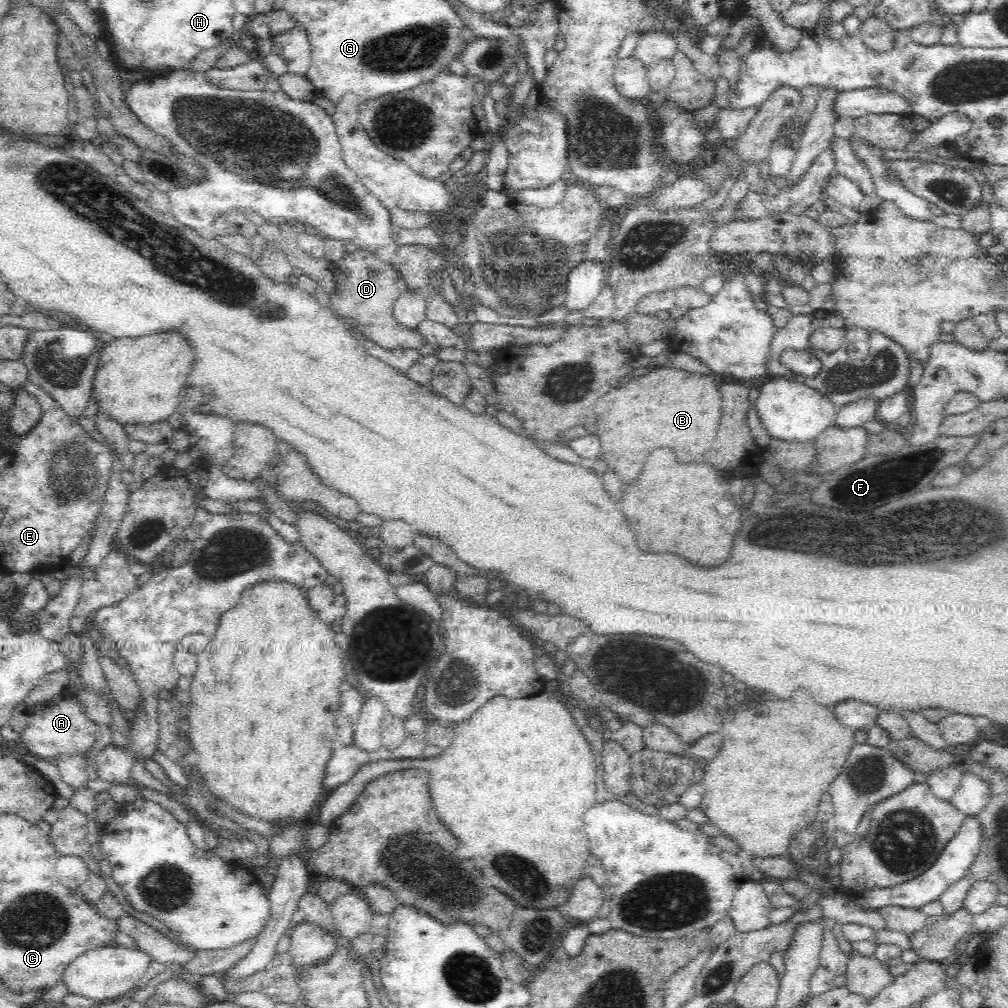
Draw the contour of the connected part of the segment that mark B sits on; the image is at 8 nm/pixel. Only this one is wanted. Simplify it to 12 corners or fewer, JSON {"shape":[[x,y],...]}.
{"shape":[[650,368],[598,399],[624,484],[656,448],[696,462],[722,418],[710,373]]}

